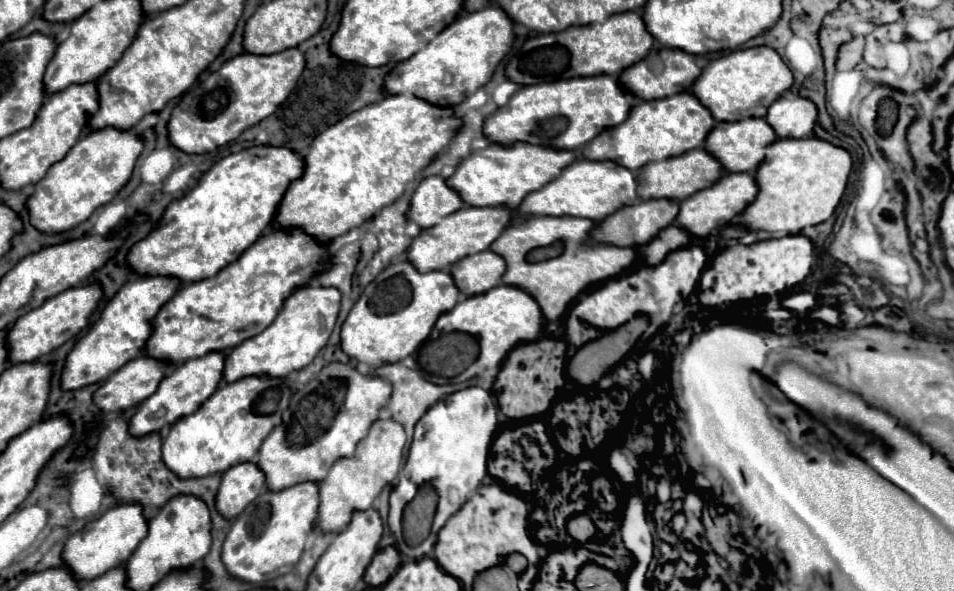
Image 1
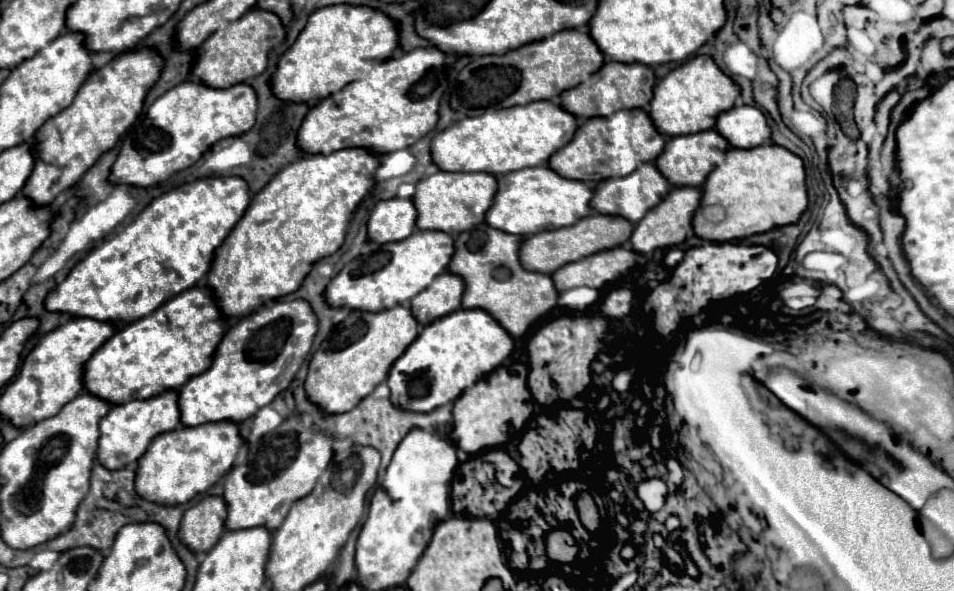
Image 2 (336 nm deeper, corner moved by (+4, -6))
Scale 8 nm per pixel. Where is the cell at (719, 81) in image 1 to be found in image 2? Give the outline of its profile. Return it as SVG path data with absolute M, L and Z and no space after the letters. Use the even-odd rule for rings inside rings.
M695 56L685 64L673 68L653 88L653 100L649 104L649 118L657 132L663 136L683 136L709 130L715 126L715 114L729 110L739 96L737 84L727 78L709 56Z

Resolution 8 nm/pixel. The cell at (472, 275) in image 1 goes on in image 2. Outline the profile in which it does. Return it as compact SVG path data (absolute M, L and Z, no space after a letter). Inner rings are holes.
M451 272L439 274L423 292L411 298L409 310L421 326L431 324L443 314L451 314L461 308L463 280Z

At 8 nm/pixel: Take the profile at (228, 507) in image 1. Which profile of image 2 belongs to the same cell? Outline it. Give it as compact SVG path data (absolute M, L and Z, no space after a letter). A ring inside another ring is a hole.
M207 496L183 514L179 524L179 542L185 544L193 554L211 550L225 530L227 504L223 498Z

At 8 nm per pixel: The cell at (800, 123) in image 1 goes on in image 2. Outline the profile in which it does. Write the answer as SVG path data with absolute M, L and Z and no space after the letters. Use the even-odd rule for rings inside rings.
M741 102L717 116L715 130L733 148L755 148L771 142L771 130L763 112L755 106L747 106Z

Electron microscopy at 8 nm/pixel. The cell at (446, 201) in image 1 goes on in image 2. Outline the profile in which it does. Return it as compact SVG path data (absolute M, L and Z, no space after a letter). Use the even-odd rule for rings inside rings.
M407 198L379 200L367 220L367 238L375 244L399 242L415 230L417 210Z

